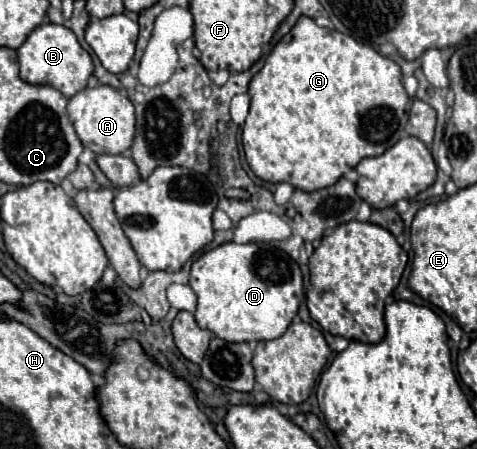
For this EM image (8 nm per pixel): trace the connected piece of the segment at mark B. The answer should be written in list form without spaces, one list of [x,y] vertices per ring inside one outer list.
[[[58,24],[38,26],[26,42],[16,50],[20,60],[20,78],[30,84],[46,84],[60,90],[66,98],[72,98],[86,88],[90,74],[94,72],[92,56],[80,46],[74,32]]]

